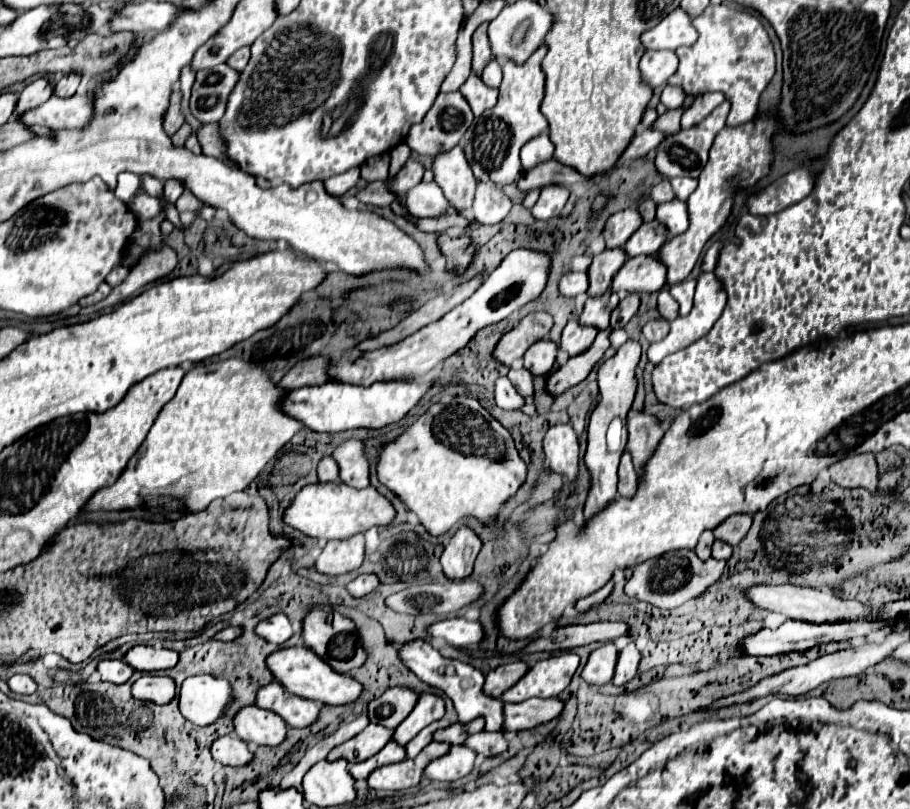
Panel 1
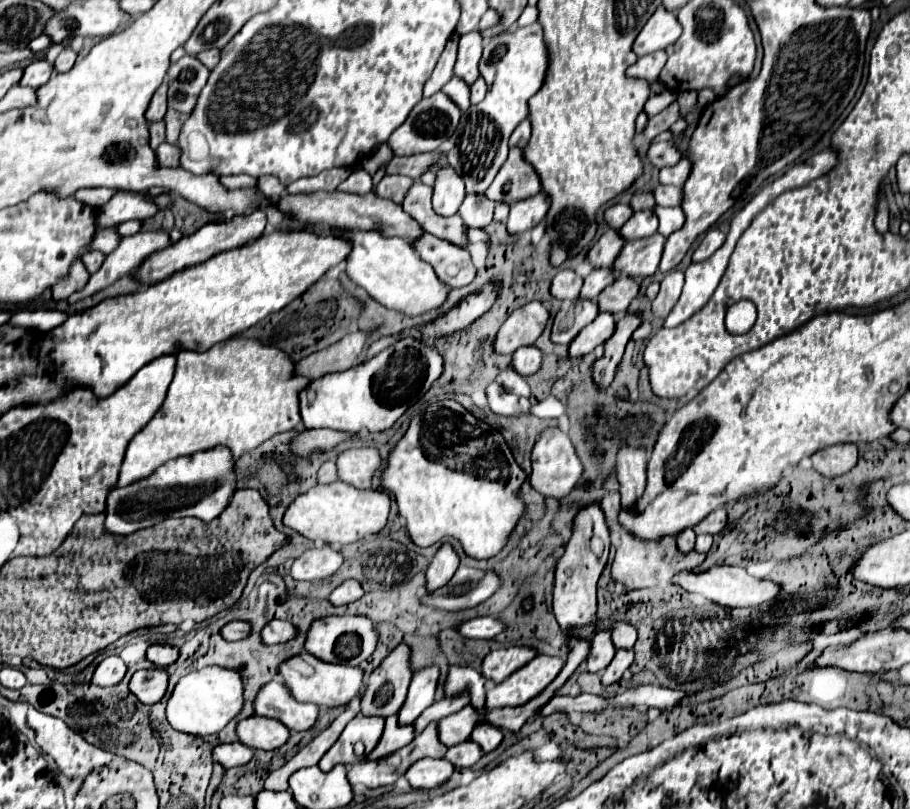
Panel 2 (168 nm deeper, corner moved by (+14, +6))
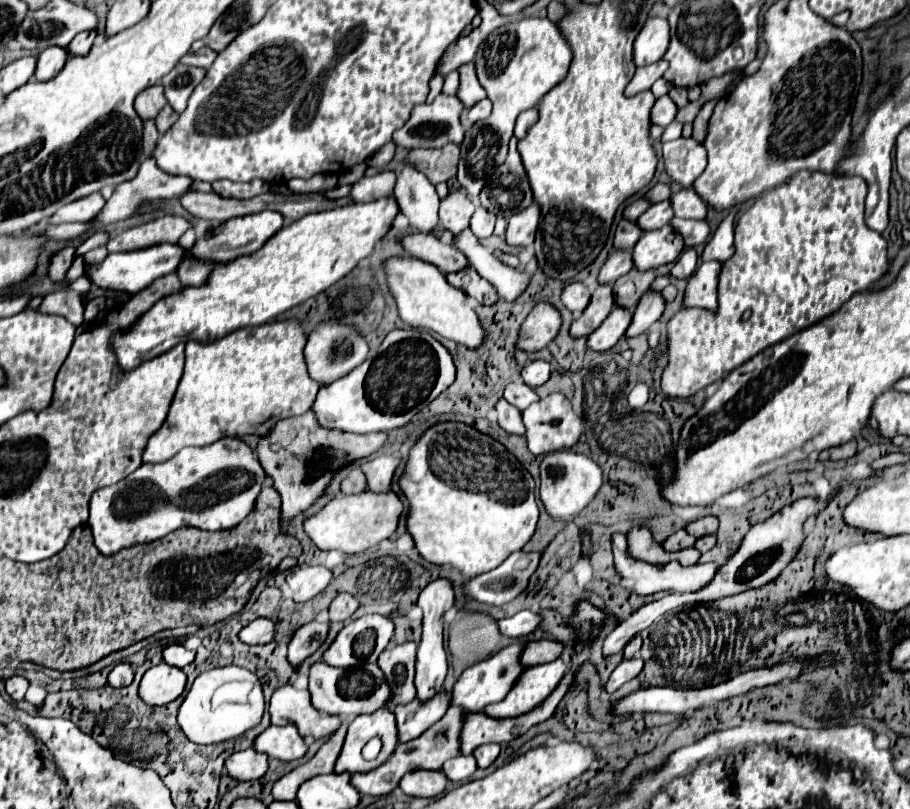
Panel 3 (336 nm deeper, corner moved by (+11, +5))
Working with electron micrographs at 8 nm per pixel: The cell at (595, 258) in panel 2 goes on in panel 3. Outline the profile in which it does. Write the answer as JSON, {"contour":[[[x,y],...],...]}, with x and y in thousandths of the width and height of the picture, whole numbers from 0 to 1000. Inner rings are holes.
{"contour":[[[681,272],[677,289],[675,289],[675,307],[677,309],[695,309],[697,302],[703,297],[705,284],[699,279],[699,274],[692,272]]]}

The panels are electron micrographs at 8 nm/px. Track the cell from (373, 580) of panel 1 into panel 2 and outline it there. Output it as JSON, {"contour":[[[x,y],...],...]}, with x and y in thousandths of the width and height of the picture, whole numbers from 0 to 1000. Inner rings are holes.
{"contour":[[[384,716],[384,718],[377,718],[364,735],[362,735],[362,743],[373,750],[373,748],[384,748],[388,743],[392,743],[395,738],[399,735],[399,728],[392,718]]]}

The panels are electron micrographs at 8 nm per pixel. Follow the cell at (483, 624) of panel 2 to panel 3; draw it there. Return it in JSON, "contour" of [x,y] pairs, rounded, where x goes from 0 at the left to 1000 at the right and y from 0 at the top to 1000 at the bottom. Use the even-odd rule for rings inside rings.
{"contour":[[[574,754],[563,764],[552,764],[547,769],[547,776],[549,776],[549,781],[554,786],[571,789],[571,786],[578,786],[578,784],[587,781],[591,771],[593,771],[593,761],[591,759],[587,759],[582,754]]]}

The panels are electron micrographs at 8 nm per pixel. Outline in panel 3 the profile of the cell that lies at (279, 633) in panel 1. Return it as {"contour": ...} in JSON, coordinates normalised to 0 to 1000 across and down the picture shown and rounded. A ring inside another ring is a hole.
{"contour":[[[338,769],[332,771],[330,776],[325,776],[325,781],[321,784],[321,791],[316,794],[316,816],[319,821],[330,821],[336,811],[347,806],[347,794],[349,799],[356,794],[360,784],[360,771],[352,771],[352,769]]]}

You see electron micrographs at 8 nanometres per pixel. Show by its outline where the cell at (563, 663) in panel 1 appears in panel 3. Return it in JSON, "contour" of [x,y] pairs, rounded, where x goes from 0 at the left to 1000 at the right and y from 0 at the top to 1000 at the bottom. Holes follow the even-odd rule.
{"contour":[[[609,816],[602,821],[585,823],[576,828],[576,836],[567,841],[563,853],[552,868],[536,873],[532,880],[543,888],[571,885],[589,875],[618,841],[622,833],[622,821],[618,816]]]}

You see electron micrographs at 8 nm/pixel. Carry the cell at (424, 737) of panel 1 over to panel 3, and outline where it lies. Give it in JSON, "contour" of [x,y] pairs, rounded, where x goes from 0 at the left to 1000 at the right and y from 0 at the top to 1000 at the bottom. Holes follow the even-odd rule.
{"contour":[[[576,796],[556,799],[554,803],[549,803],[541,813],[525,818],[525,821],[516,823],[514,828],[510,828],[508,836],[503,838],[503,843],[499,845],[495,873],[505,873],[510,880],[530,880],[536,870],[554,865],[554,860],[560,855],[565,841],[576,831],[576,823],[571,821],[574,801],[576,801]]]}

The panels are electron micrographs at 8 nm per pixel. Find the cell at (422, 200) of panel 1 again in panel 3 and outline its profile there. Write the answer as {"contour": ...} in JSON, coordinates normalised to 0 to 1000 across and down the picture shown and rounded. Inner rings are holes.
{"contour":[[[422,210],[413,218],[396,220],[389,227],[385,245],[391,247],[391,250],[409,250],[409,247],[415,247],[415,245],[426,245],[431,240],[433,230],[435,230],[435,213]]]}

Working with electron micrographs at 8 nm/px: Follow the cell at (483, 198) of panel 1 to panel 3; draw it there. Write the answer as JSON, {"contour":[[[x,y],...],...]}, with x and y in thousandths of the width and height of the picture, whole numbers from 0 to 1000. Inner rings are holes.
{"contour":[[[525,255],[523,262],[519,265],[519,272],[516,272],[516,284],[525,292],[525,294],[534,294],[543,287],[543,274],[545,274],[545,267],[541,262],[536,262],[534,257]]]}

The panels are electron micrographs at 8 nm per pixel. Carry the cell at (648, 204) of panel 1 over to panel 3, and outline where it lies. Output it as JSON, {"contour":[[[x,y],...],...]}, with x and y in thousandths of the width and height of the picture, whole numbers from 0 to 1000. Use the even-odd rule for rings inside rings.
{"contour":[[[723,225],[719,232],[714,232],[714,235],[708,240],[708,245],[710,245],[714,252],[721,252],[721,250],[734,247],[734,245],[736,245],[736,232],[734,232],[734,227]]]}

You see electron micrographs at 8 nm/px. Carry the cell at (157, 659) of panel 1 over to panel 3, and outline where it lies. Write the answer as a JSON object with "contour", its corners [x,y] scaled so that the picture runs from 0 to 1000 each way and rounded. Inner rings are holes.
{"contour":[[[187,796],[178,803],[178,813],[182,821],[193,823],[193,826],[202,826],[204,821],[209,821],[213,816],[213,806],[204,803],[200,796]]]}

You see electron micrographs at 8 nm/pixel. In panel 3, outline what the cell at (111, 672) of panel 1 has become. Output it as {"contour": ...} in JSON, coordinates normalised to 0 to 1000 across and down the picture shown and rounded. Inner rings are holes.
{"contour":[[[132,818],[123,826],[123,831],[119,833],[119,845],[125,848],[125,850],[134,850],[134,848],[141,848],[147,838],[147,831],[143,826],[141,818]]]}

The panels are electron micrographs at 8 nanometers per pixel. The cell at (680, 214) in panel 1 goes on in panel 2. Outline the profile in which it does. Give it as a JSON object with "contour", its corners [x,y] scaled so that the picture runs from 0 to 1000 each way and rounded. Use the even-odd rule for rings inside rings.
{"contour":[[[720,256],[720,261],[724,268],[724,288],[731,293],[748,283],[753,276],[753,263],[748,256]]]}

